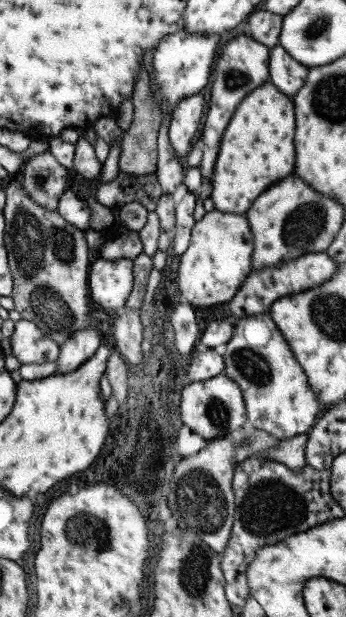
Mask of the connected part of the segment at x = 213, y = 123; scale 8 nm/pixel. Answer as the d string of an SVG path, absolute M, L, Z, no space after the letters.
M238 35L238 37L234 37L234 39L230 39L226 43L220 57L213 64L213 69L211 70L212 85L210 85L210 93L208 93L208 107L206 107L206 117L204 117L204 125L199 138L204 147L202 148L202 156L197 168L204 179L208 178L210 181L214 159L216 159L216 153L218 153L218 141L220 141L220 135L222 135L234 107L240 103L240 99L248 91L252 91L254 87L258 87L258 85L262 85L266 81L266 77L268 77L268 73L266 73L268 58L268 47L254 41L251 37Z

